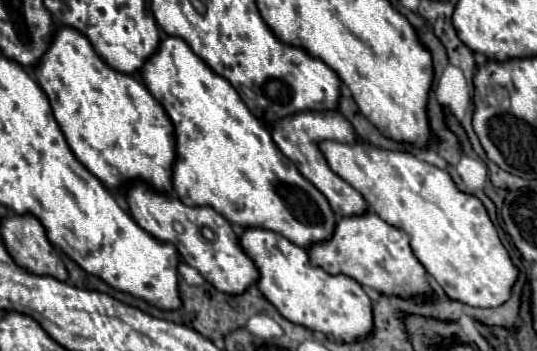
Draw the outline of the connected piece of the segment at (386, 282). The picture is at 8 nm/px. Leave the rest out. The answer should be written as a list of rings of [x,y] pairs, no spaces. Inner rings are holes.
[[[370,209],[360,215],[340,217],[336,221],[334,233],[326,241],[316,241],[308,247],[310,261],[326,269],[328,273],[344,273],[356,279],[360,285],[368,285],[378,293],[400,295],[400,297],[420,297],[432,291],[426,269],[414,257],[410,247],[410,235],[404,229],[388,225]]]

